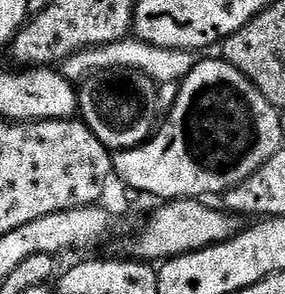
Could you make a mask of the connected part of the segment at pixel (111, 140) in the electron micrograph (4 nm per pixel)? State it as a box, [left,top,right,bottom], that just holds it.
[78,68,158,153]

